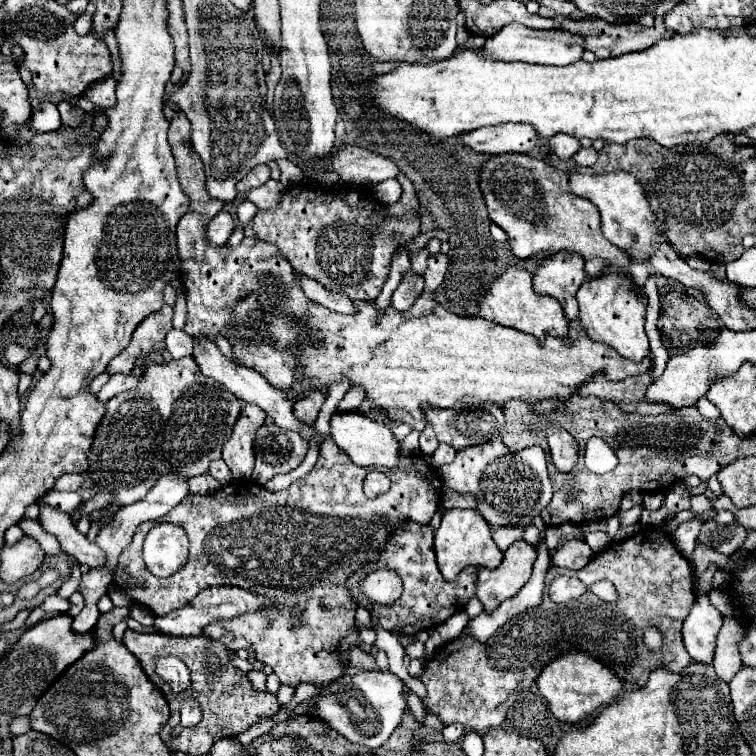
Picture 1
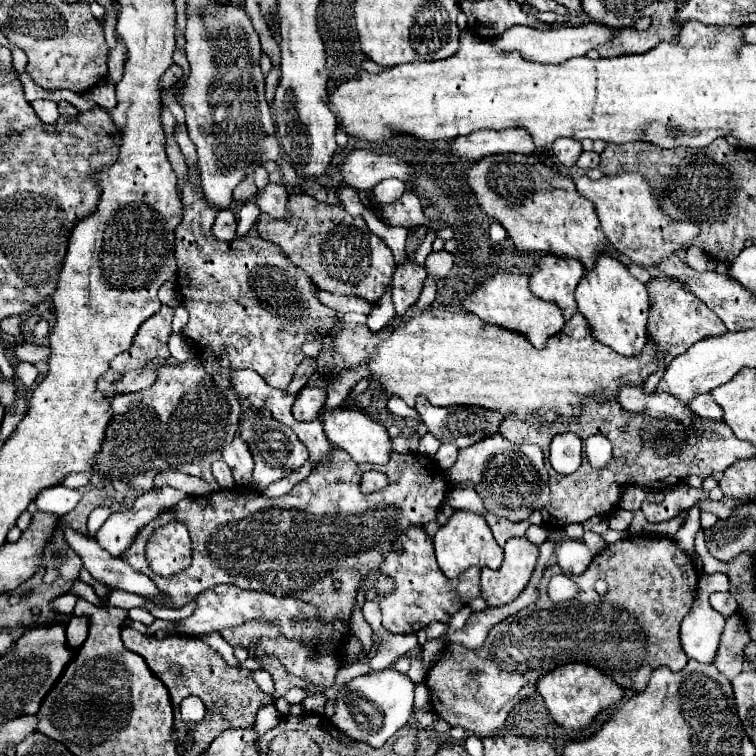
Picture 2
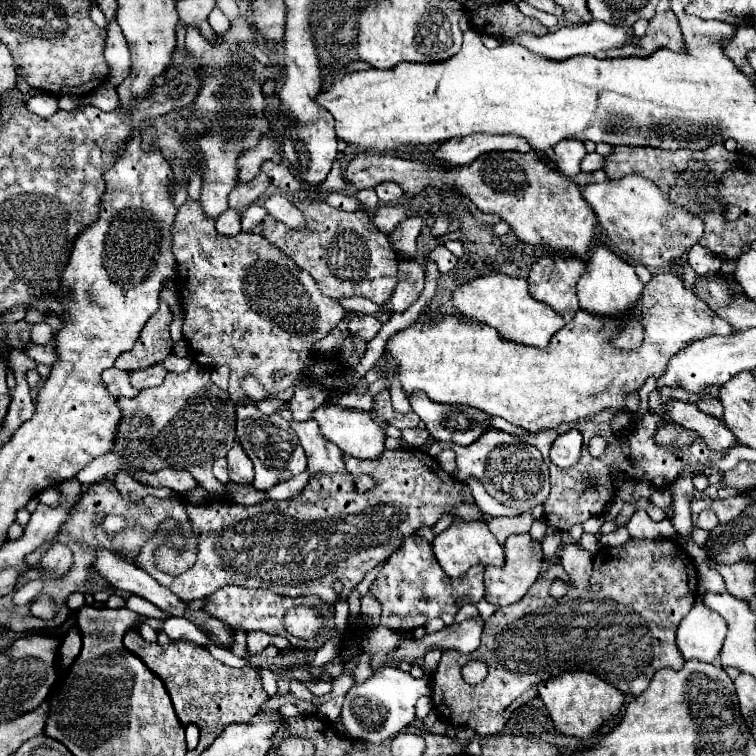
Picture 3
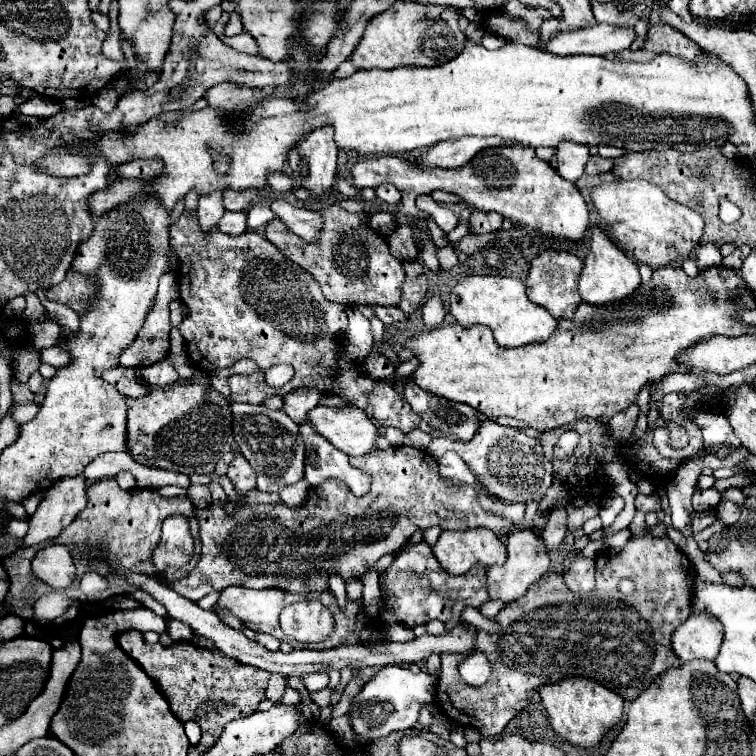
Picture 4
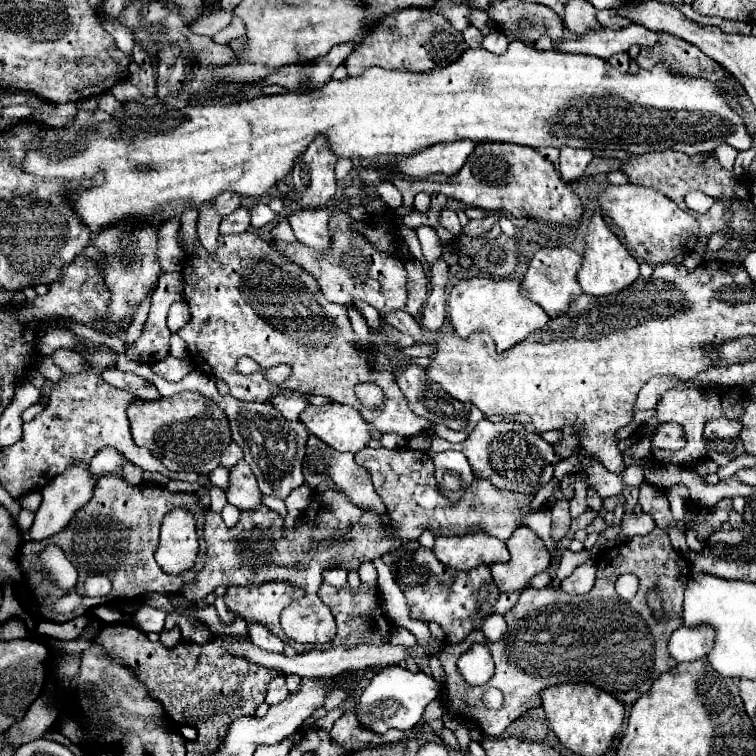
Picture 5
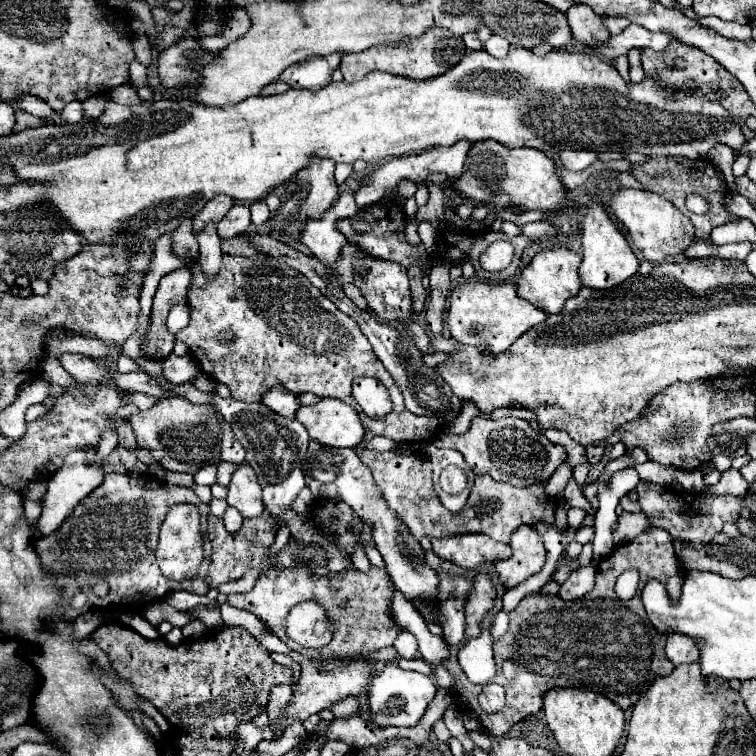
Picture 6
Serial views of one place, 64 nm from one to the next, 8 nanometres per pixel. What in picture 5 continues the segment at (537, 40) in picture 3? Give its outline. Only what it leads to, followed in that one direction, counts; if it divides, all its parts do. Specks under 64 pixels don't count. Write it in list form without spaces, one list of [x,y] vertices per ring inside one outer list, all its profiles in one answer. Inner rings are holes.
[[[630,24],[628,28],[622,28],[622,30],[616,30],[616,32],[608,30],[608,28],[602,28],[600,32],[586,32],[582,38],[574,38],[574,40],[566,38],[566,40],[558,42],[556,48],[562,50],[562,52],[592,54],[592,56],[608,60],[610,56],[614,56],[618,52],[628,52],[628,48],[632,44],[656,46],[658,42],[660,42],[658,34],[650,32],[644,26]]]

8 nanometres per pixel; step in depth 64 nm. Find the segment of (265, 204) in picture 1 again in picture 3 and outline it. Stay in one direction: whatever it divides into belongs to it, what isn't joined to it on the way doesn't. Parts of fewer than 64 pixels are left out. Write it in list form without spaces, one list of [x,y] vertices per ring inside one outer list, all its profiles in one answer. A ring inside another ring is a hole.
[[[272,194],[264,202],[264,208],[268,210],[270,216],[274,216],[280,222],[284,222],[288,228],[296,228],[296,230],[304,228],[304,216],[302,216],[302,212],[294,204],[290,204],[282,194]]]

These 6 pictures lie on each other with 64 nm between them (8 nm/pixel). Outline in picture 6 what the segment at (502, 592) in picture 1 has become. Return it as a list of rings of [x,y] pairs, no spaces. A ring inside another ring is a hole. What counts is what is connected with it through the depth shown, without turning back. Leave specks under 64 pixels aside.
[[[520,526],[510,540],[512,556],[496,562],[496,572],[506,588],[514,588],[526,578],[538,574],[546,562],[542,538],[532,526]]]

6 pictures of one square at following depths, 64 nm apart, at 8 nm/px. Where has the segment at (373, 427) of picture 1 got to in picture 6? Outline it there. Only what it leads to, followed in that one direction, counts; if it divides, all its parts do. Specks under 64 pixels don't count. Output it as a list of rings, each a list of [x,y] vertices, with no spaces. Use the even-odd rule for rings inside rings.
[[[336,398],[300,406],[296,420],[304,424],[310,438],[332,448],[356,448],[364,438],[364,426],[356,410]]]

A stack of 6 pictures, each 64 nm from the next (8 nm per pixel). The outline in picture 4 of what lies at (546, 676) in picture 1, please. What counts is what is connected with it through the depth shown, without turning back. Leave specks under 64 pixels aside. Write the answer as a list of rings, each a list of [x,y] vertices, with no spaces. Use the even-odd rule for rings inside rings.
[[[568,678],[568,680],[556,682],[556,684],[540,686],[538,692],[540,692],[542,704],[548,712],[550,726],[554,728],[554,732],[574,746],[588,748],[588,750],[598,748],[604,734],[608,730],[616,728],[616,724],[622,720],[624,700],[616,692],[598,684],[596,680]]]

